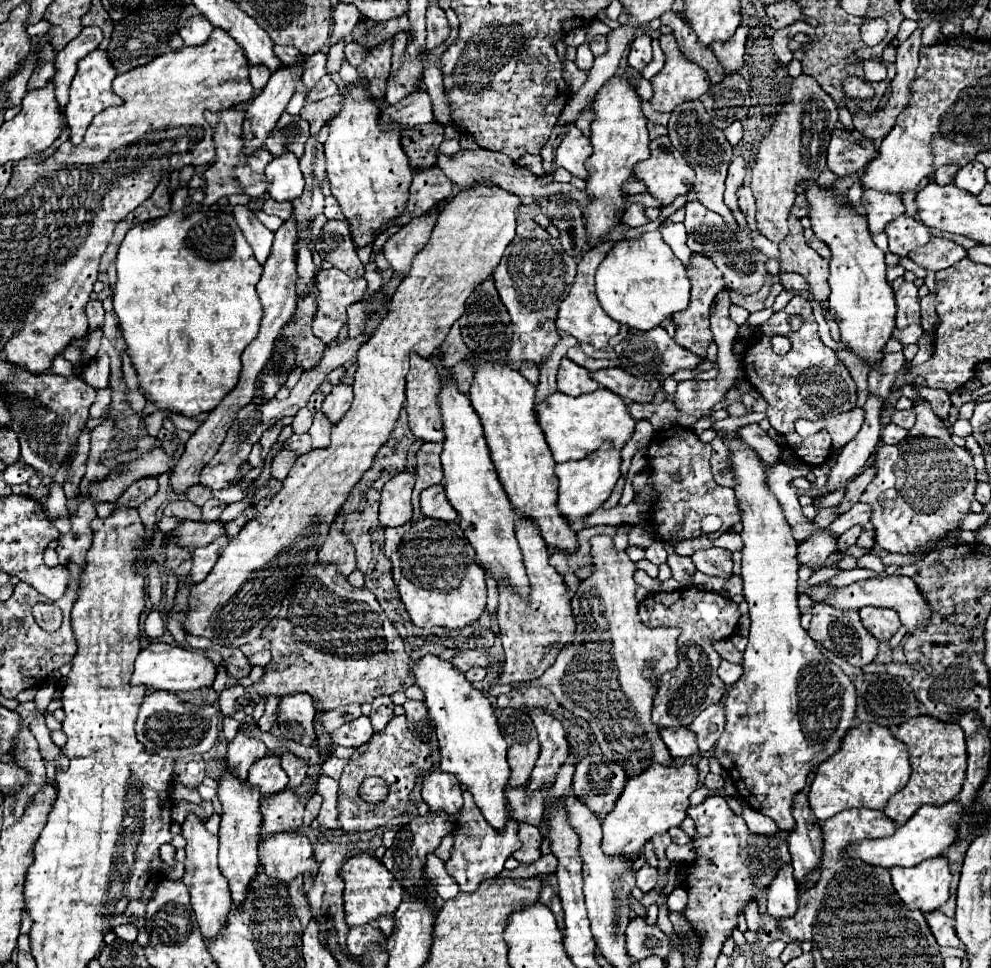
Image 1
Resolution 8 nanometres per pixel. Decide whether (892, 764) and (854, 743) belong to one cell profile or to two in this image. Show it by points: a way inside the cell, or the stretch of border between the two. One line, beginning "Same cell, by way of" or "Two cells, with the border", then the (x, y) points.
Same cell, by way of (890, 758), (872, 751)

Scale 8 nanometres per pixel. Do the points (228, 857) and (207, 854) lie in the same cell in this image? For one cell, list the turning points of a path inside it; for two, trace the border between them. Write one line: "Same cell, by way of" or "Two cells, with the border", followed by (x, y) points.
Two cells, with the border (218, 835), (218, 865), (221, 874), (223, 874), (224, 876), (224, 879), (227, 879), (234, 907)

